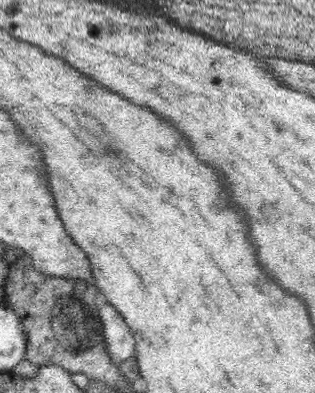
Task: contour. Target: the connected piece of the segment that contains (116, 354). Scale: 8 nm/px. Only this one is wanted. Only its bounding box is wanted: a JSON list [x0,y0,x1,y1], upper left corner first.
[99,301,135,363]

